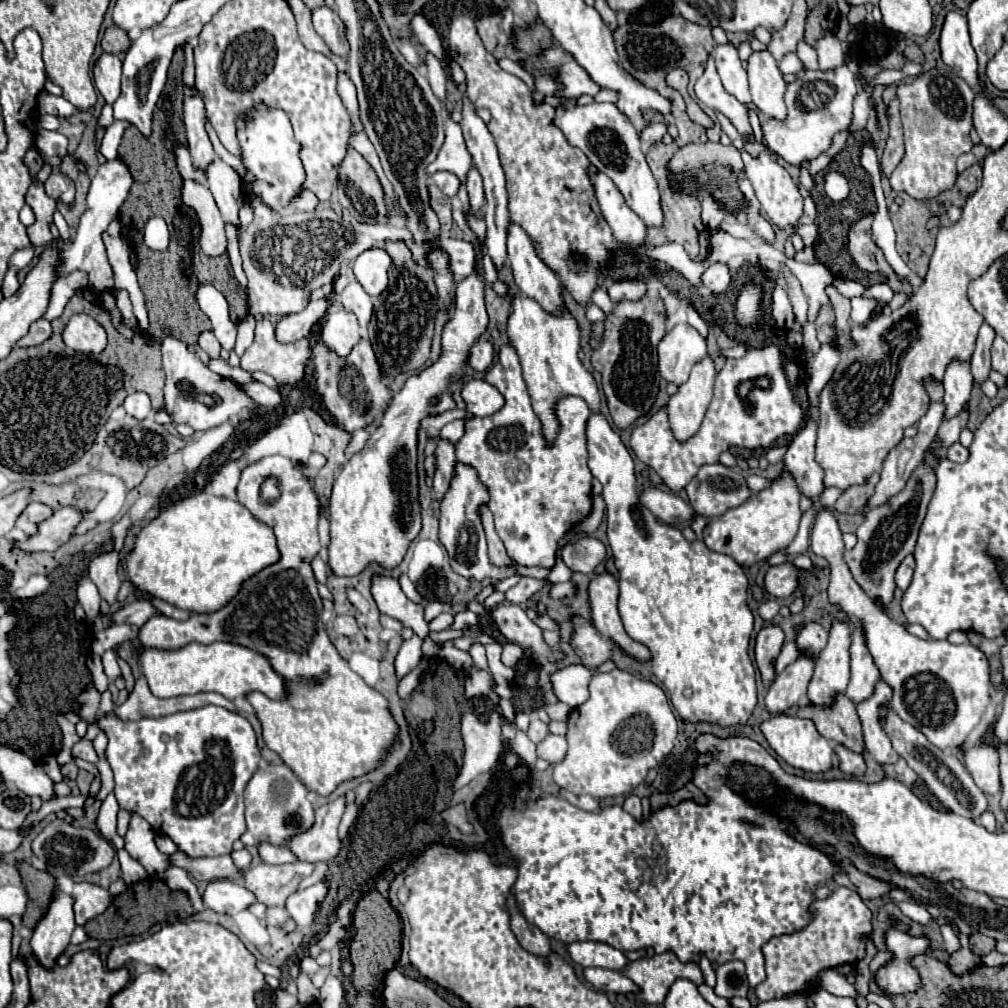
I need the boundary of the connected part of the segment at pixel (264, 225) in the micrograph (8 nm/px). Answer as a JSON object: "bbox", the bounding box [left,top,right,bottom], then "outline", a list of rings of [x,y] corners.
{"bbox":[240,205,474,315],"outline":[[[254,205],[254,221],[248,225],[248,229],[244,229],[242,237],[240,237],[240,253],[244,259],[244,273],[248,277],[248,307],[252,315],[290,315],[290,313],[300,313],[308,301],[310,301],[310,293],[326,283],[332,283],[334,277],[338,275],[340,267],[346,261],[356,259],[360,253],[364,253],[366,249],[372,249],[376,243],[384,245],[386,241],[404,241],[406,247],[412,251],[414,261],[418,261],[418,265],[430,269],[428,263],[428,253],[432,249],[442,249],[444,253],[448,253],[450,257],[450,271],[454,273],[455,280],[468,277],[474,271],[474,247],[468,241],[458,241],[458,239],[450,239],[440,235],[436,241],[414,241],[412,233],[404,227],[402,219],[394,221],[394,223],[374,223],[374,225],[366,225],[366,223],[356,223],[356,231],[354,231],[354,223],[346,223],[340,215],[336,215],[334,211],[314,211],[314,213],[292,213],[292,217],[284,217],[284,215],[270,215],[270,209],[264,205]]]}

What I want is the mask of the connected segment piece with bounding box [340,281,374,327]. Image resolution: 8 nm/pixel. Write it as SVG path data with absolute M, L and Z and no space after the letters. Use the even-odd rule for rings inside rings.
M358 281L346 285L346 289L340 295L340 301L346 311L352 311L358 317L360 327L368 327L374 305L372 305L372 297L362 289L362 285L358 285Z

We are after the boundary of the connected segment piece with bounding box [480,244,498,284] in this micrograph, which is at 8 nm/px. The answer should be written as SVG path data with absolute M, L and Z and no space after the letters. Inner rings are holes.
M484 244L480 245L482 249L482 267L484 270L484 279L486 283L492 284L498 280L498 272L494 267L490 256L487 253L486 246Z

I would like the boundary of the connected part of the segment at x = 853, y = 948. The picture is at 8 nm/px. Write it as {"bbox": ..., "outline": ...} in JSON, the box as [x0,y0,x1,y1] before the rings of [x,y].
{"bbox":[756,887,872,1001],"outline":[[[836,887],[834,893],[822,901],[810,905],[810,923],[798,933],[772,937],[764,947],[762,955],[766,961],[766,981],[756,987],[758,1001],[780,999],[788,993],[802,993],[808,987],[816,989],[816,977],[822,969],[832,969],[842,963],[858,963],[866,955],[864,933],[872,929],[872,913],[862,903],[860,895],[846,887]]]}

